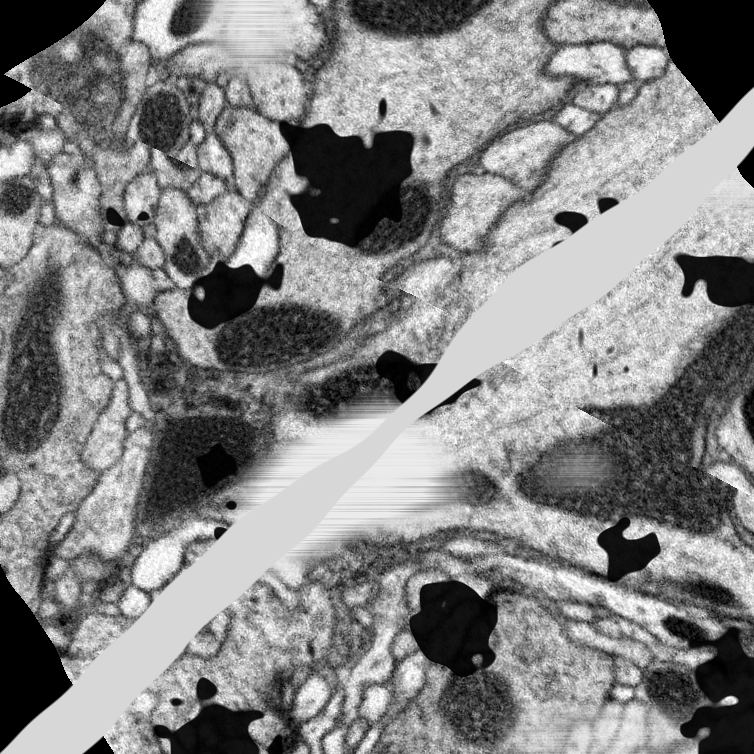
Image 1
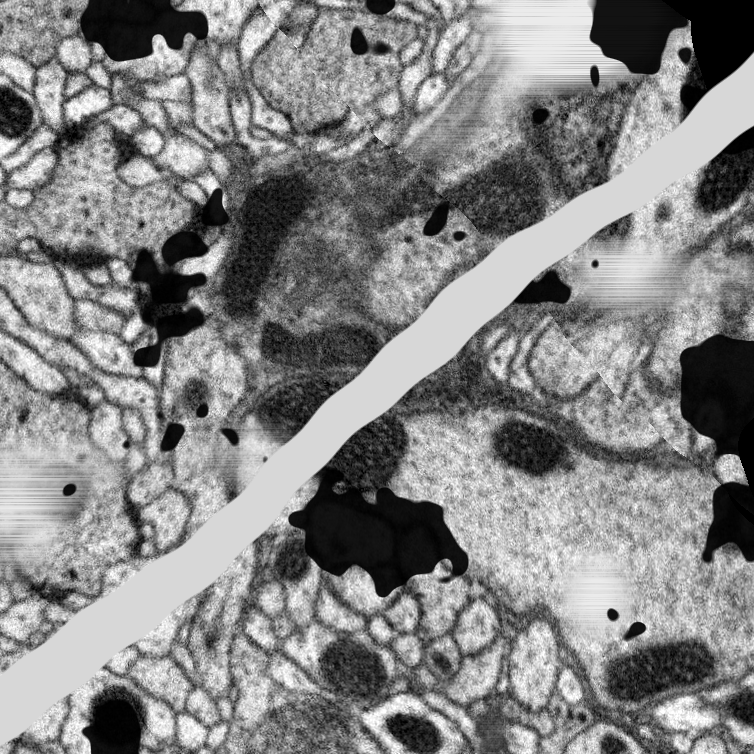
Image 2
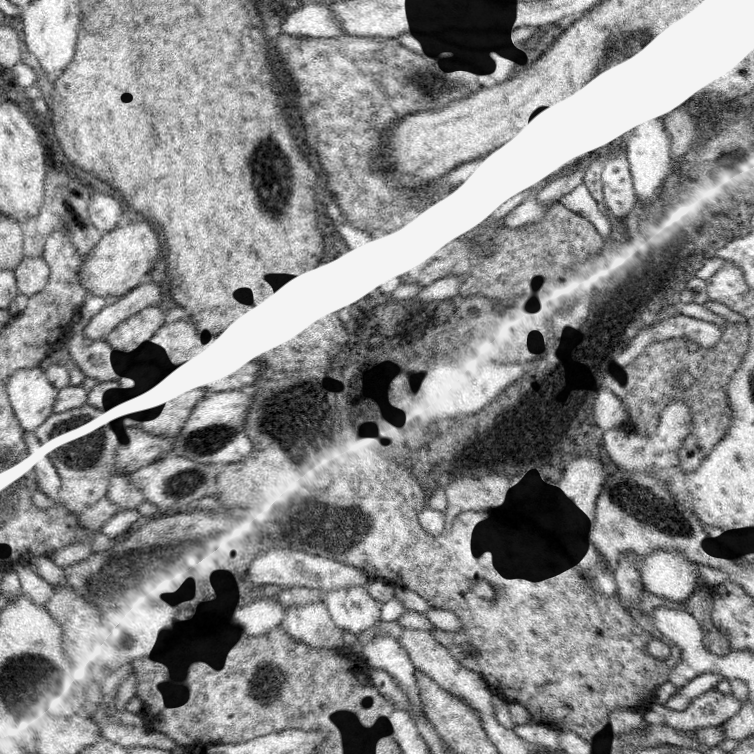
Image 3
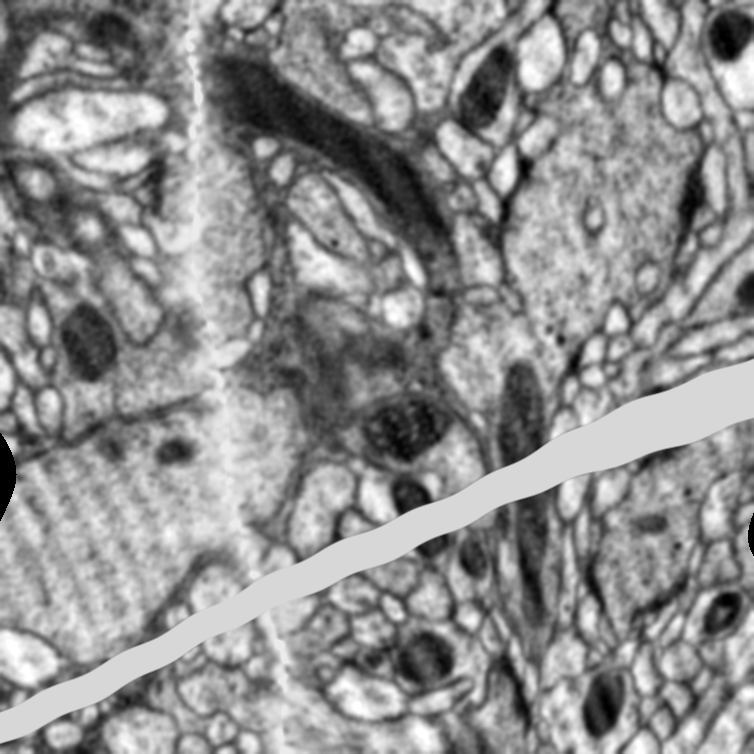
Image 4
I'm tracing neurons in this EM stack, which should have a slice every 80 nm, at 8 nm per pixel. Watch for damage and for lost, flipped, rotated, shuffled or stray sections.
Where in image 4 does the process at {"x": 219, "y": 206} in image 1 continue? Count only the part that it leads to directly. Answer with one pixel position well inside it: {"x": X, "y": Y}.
{"x": 395, "y": 577}

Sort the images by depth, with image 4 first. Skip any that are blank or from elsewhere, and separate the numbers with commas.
4, 3, 2, 1

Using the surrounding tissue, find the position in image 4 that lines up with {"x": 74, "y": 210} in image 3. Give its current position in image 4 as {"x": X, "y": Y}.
{"x": 181, "y": 684}

